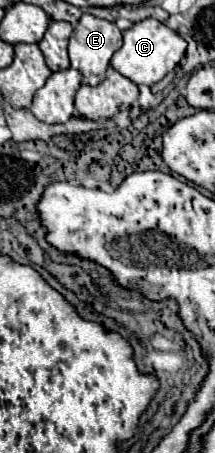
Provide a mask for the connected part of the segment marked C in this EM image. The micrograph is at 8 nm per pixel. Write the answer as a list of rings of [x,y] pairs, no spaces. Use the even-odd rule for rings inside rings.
[[[146,18],[142,22],[136,22],[130,30],[124,32],[124,44],[112,56],[110,66],[138,86],[140,84],[152,86],[178,66],[184,52],[186,52],[186,40],[180,34],[176,34],[156,18]]]

